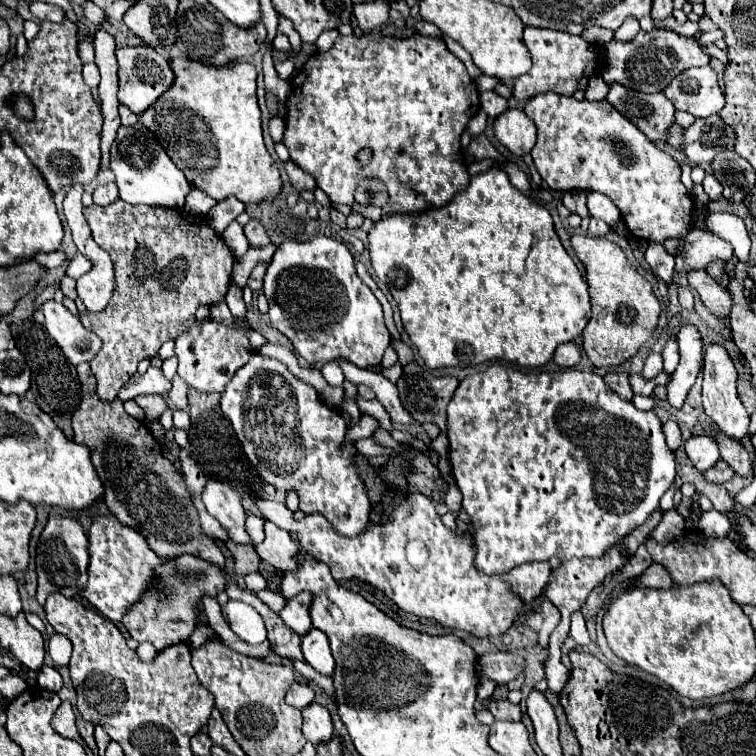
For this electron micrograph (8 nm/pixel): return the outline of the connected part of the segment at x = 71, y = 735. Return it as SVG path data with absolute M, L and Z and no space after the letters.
M63 701L63 703L61 703L61 707L59 707L59 709L55 711L55 715L53 715L51 725L53 725L53 729L55 729L59 735L63 735L63 737L67 737L67 739L77 739L77 741L83 745L83 739L81 739L77 727L75 727L73 705L71 705L69 701Z

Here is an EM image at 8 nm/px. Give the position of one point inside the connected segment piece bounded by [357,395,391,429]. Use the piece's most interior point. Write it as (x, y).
(374, 408)

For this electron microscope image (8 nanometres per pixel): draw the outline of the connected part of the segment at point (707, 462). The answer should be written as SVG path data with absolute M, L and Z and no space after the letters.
M709 435L689 437L687 443L685 443L685 451L687 451L687 457L691 459L691 463L699 471L707 471L719 461L717 441L713 437L709 437Z

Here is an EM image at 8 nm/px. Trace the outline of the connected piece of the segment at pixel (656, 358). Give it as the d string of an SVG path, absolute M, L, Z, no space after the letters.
M651 353L649 357L647 357L647 361L645 361L645 367L643 367L643 377L645 379L655 379L659 373L661 373L661 369L663 369L663 359L661 359L661 355L659 353Z

